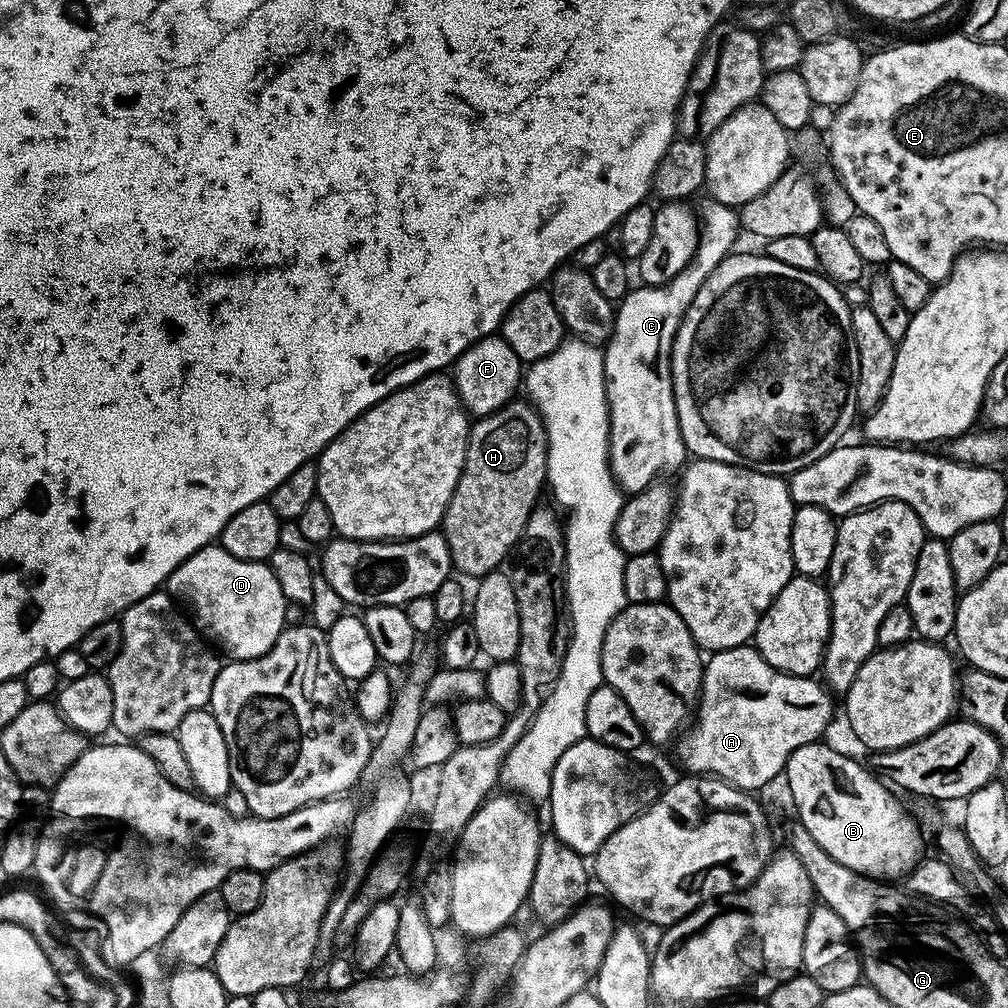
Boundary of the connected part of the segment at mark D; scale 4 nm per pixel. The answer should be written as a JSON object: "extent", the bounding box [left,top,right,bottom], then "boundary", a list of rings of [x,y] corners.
{"extent":[166,542,290,660],"boundary":[[[216,542],[183,560],[168,575],[166,588],[177,601],[185,600],[192,607],[190,616],[197,629],[224,647],[232,660],[253,660],[266,654],[286,627],[284,615],[290,605],[271,567],[259,560],[234,558]]]}

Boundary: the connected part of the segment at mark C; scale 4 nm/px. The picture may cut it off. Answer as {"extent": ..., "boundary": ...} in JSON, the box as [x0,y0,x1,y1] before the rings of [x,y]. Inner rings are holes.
{"extent":[604,199,742,494],"boundary":[[[709,199],[700,208],[699,245],[691,261],[666,283],[633,287],[623,300],[619,301],[614,312],[612,337],[606,341],[604,353],[604,385],[608,395],[608,465],[616,485],[625,494],[641,492],[646,486],[657,483],[659,472],[672,472],[683,469],[686,464],[684,439],[678,426],[678,414],[672,389],[672,343],[686,309],[706,278],[713,273],[731,252],[742,229],[739,213],[729,204]]]}

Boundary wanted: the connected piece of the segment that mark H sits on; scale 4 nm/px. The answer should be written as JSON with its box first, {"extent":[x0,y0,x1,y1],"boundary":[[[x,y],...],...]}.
{"extent":[442,403,548,578],"boundary":[[[509,403],[507,406],[499,408],[496,412],[491,412],[488,416],[481,416],[471,425],[468,433],[468,449],[466,450],[466,458],[464,459],[464,469],[458,478],[458,486],[450,498],[448,509],[442,521],[442,531],[448,543],[450,554],[452,555],[452,567],[457,573],[465,572],[465,574],[460,573],[465,577],[473,576],[473,578],[479,578],[481,576],[487,576],[488,573],[497,571],[503,565],[500,563],[504,559],[504,563],[509,559],[510,553],[520,542],[520,535],[530,518],[533,508],[537,507],[539,500],[536,499],[540,496],[540,487],[543,489],[546,484],[548,474],[548,436],[544,433],[544,421],[541,420],[540,413],[532,407],[531,403],[516,403]]]}

